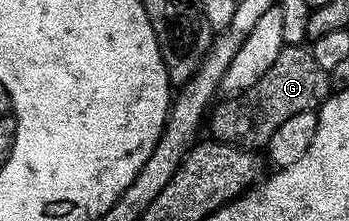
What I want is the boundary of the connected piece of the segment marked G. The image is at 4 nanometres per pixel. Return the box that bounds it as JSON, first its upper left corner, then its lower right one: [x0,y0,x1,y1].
[209,45,330,151]

